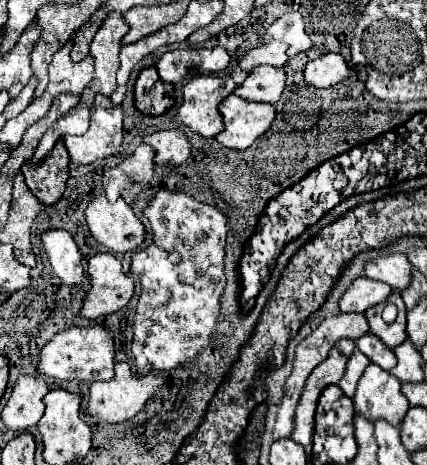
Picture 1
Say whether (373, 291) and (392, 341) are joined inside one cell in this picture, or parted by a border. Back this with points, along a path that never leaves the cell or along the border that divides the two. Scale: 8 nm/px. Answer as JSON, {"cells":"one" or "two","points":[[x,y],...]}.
{"cells":"two","points":[[364,314],[368,309],[370,309],[370,307],[383,303],[389,297],[389,294],[392,294],[393,290]]}

